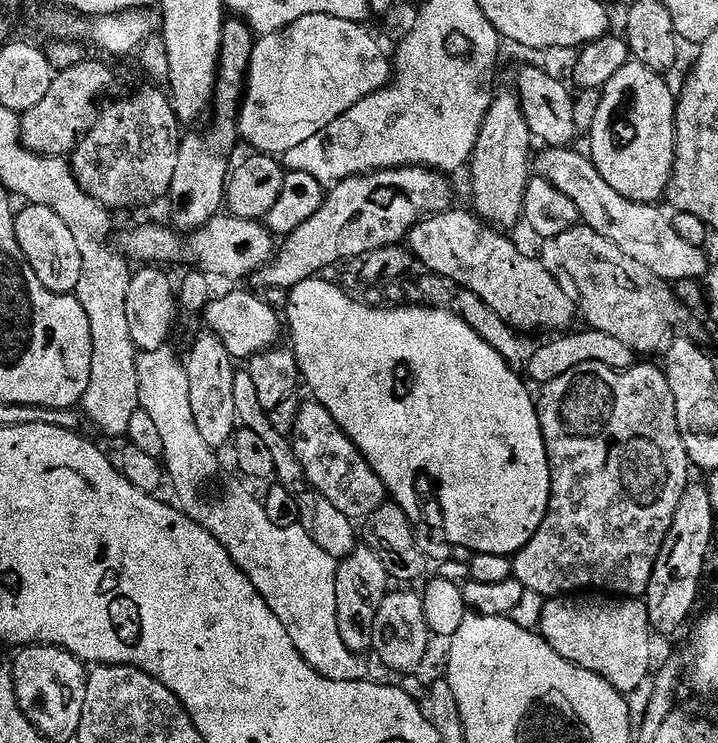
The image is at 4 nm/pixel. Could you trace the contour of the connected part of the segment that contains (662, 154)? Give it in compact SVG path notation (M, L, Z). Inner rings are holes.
M629 62L615 72L603 84L599 93L595 112L590 121L592 129L588 132L587 155L606 186L618 190L622 198L630 198L635 204L650 204L659 201L665 193L670 175L670 145L674 140L674 119L676 117L676 99L674 92L668 89L665 77L646 66Z

